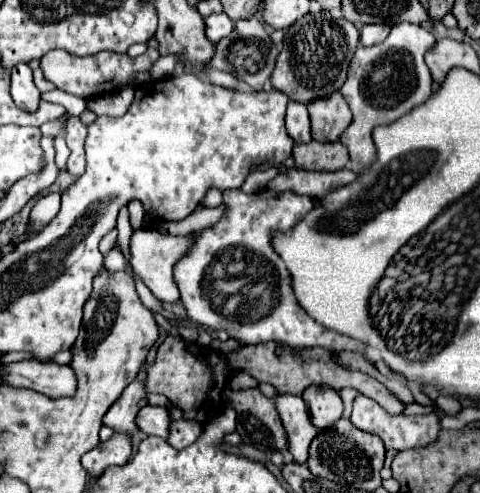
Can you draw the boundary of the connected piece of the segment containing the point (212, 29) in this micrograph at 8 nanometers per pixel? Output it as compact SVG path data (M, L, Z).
M225 13L211 15L205 19L205 33L215 43L215 41L221 41L221 37L227 37L233 31L233 25L235 23Z

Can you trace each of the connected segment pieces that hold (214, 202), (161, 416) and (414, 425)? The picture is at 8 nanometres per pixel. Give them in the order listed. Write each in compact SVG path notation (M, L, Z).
M210 189L207 195L201 200L199 207L217 207L222 204L222 191L218 189Z
M147 405L147 407L143 407L139 411L139 415L137 415L135 421L137 421L139 431L143 431L145 435L157 435L161 439L169 437L171 419L169 419L169 411L165 407Z
M365 395L355 397L351 423L361 431L369 431L369 433L381 437L385 447L395 449L395 451L411 449L411 447L417 447L417 445L427 445L427 443L437 439L437 433L441 429L439 417L435 413L431 413L431 415L391 415L385 409L381 409L381 405L377 405L373 399L369 399Z

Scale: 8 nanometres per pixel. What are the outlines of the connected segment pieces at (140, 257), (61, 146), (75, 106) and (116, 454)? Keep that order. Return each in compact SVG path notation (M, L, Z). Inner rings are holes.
M135 229L129 243L131 253L131 267L141 277L141 281L149 287L149 291L161 301L161 303L177 303L181 299L177 283L173 279L173 269L177 261L189 253L191 245L195 243L195 235L163 235L157 229Z
M63 117L61 119L61 133L55 137L55 159L57 159L57 165L59 165L59 169L63 169L65 167L65 163L67 163L67 157L69 157L69 147L67 147L67 143L65 143L65 127L67 127L67 117Z
M49 91L49 93L43 93L41 95L43 101L60 104L69 115L80 116L80 114L86 109L86 101L83 98L66 93L65 91Z
M113 433L109 441L101 441L95 449L81 457L83 467L93 473L101 475L111 465L125 465L131 457L131 437L127 433Z

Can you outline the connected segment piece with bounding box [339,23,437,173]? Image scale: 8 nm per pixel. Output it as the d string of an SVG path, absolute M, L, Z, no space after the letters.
M397 23L389 37L373 47L359 47L347 73L347 81L341 87L341 95L347 99L353 111L351 127L341 135L341 143L349 149L351 167L355 173L367 171L375 163L375 143L371 131L377 125L389 125L403 113L409 113L417 105L423 105L431 95L431 73L425 65L425 53L433 49L435 37L413 23Z

